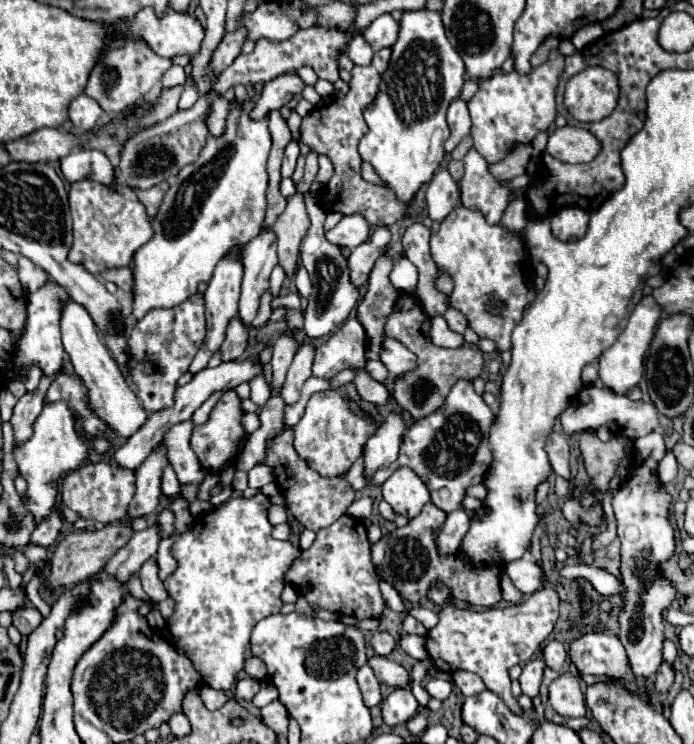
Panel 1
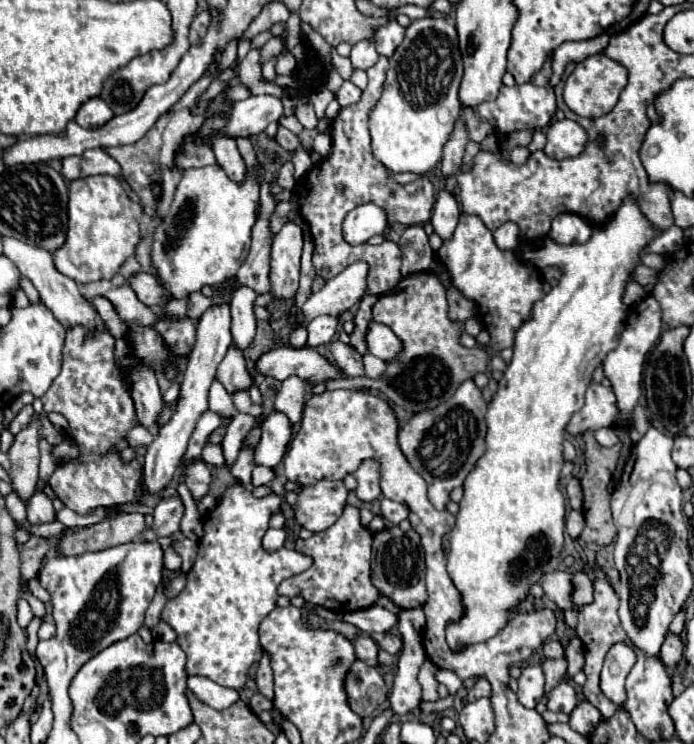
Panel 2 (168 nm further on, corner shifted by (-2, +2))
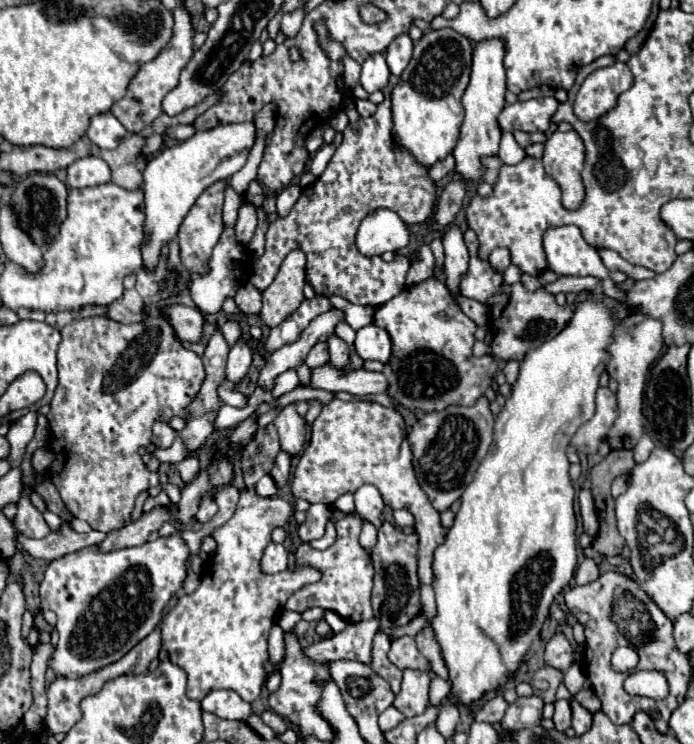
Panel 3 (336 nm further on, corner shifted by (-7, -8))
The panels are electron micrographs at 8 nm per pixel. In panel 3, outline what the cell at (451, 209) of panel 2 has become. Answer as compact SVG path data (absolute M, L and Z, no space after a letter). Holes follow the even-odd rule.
M450 224L442 236L446 260L444 260L444 272L446 272L446 286L452 296L458 294L458 284L462 274L468 268L468 250L464 244L462 230L456 224Z

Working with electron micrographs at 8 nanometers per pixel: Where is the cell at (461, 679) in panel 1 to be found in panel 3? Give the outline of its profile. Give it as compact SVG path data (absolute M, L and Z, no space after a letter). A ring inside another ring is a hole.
M496 696L495 698L492 698L490 702L486 702L484 708L482 708L474 718L480 720L480 722L492 722L492 724L498 724L498 722L502 720L506 708L508 708L508 704L504 702L503 696Z

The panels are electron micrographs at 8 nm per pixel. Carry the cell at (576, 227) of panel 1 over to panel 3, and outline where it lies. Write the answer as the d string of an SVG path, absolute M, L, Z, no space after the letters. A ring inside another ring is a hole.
M558 226L558 228L550 228L544 234L544 250L548 256L548 268L554 270L556 274L562 276L594 276L600 278L604 284L604 294L616 302L626 302L626 292L610 278L608 268L602 264L598 250L592 248L580 234L580 228L576 226Z

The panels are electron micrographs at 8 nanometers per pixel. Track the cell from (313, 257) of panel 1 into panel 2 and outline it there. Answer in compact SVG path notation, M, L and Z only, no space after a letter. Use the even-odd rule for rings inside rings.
M319 316L319 318L309 322L307 332L309 332L307 346L317 348L317 346L323 346L323 344L329 344L335 338L335 332L337 332L337 318Z

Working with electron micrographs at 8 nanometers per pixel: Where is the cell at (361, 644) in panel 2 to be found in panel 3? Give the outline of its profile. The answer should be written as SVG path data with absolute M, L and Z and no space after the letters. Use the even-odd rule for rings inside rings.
M378 618L348 624L342 632L332 638L314 642L304 648L306 656L316 662L334 662L334 660L356 660L370 664L372 660L372 638L378 632Z

